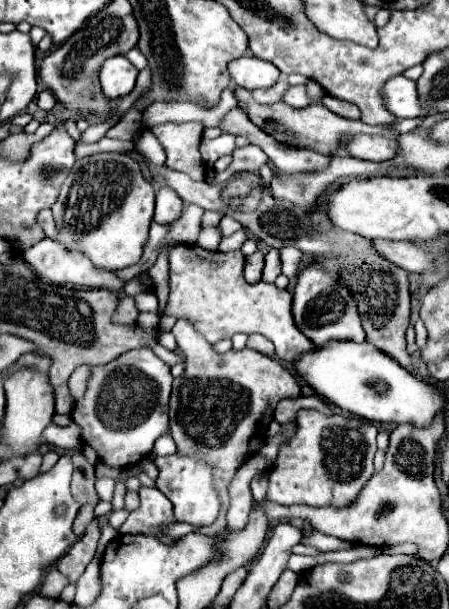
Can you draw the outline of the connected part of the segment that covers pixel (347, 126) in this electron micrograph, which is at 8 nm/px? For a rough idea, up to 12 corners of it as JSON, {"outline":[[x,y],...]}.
{"outline":[[235,88],[263,132],[293,148],[333,156],[355,134],[399,136],[333,114],[321,102],[263,106]]}

